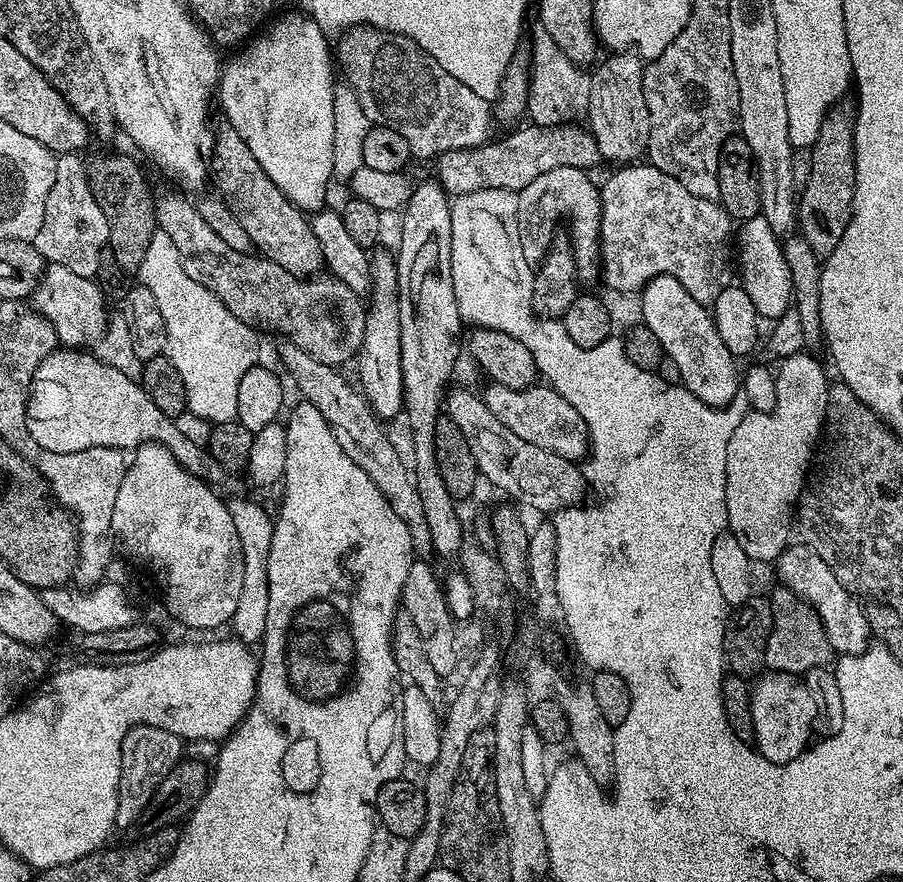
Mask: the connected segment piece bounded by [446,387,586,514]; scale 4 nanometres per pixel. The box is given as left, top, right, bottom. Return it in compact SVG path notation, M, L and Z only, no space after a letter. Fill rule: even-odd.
M454 388L446 396L446 415L456 423L458 430L462 430L462 435L466 437L466 442L470 446L470 454L474 454L476 471L483 479L485 476L498 491L513 496L513 498L508 498L515 501L517 505L525 509L526 507L533 508L536 512L555 514L562 508L579 505L585 499L583 498L584 491L586 492L584 473L573 461L554 453L553 450L544 450L539 446L534 446L533 443L526 442L523 438L518 438L518 435L498 422L498 418L484 405L483 399L477 393L475 396L468 388Z

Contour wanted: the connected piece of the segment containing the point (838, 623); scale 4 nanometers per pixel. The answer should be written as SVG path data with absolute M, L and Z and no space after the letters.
M803 542L789 543L783 554L774 561L774 568L776 568L777 574L780 575L779 583L783 587L791 588L797 596L817 612L817 616L821 619L822 626L825 628L826 636L830 640L830 646L833 647L836 654L840 656L857 656L868 649L873 635L870 626L866 622L864 604L853 593L848 592L846 586L842 586L842 582L838 582L838 578L834 578L834 570L830 570L830 566L826 566L826 562L822 562L822 558L818 558L818 554L814 549L809 548Z

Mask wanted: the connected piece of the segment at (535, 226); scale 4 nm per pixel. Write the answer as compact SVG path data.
M558 166L538 174L530 186L526 186L517 195L518 238L522 242L522 254L529 262L540 262L548 252L556 227L563 216L572 219L570 239L576 270L581 281L592 280L601 275L600 267L600 188L591 180L589 173L574 166Z

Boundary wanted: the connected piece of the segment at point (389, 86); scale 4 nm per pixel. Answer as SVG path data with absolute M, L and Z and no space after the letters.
M358 24L355 28L347 29L341 36L344 37L337 44L335 41L334 56L338 61L339 71L340 68L344 71L345 77L343 76L343 79L346 81L348 87L354 90L356 97L360 99L360 105L366 114L366 118L372 124L390 126L390 130L398 130L398 134L402 134L406 138L413 157L432 156L431 158L436 158L439 157L441 152L449 152L450 150L458 150L459 148L477 148L480 144L489 143L491 136L488 135L492 132L492 124L494 125L493 105L489 101L483 100L478 94L474 94L474 90L470 90L470 86L466 86L461 80L454 78L454 74L447 72L442 65L436 63L432 57L426 55L413 40L397 32L387 32L384 28L371 28L368 24Z

